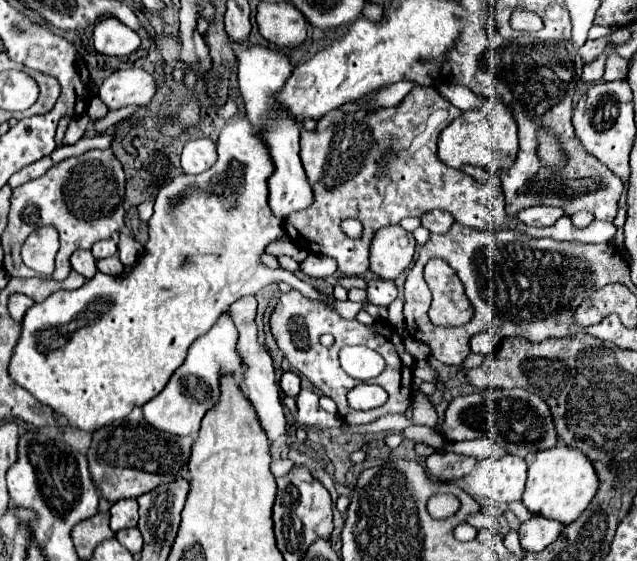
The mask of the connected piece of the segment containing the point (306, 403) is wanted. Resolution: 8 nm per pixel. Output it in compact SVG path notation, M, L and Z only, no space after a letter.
M301 390L297 396L297 424L299 426L323 426L323 428L337 428L341 420L335 414L325 412L319 406L319 394L313 390Z

